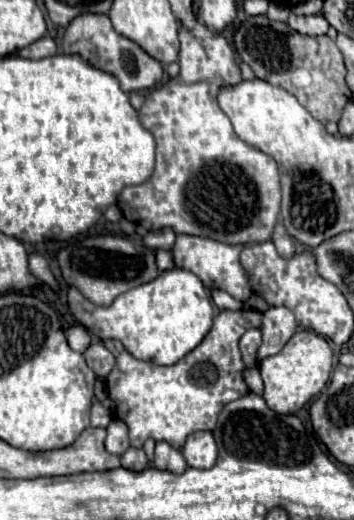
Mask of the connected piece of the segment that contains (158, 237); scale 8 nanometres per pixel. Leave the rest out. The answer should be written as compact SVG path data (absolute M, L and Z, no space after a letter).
M164 228L164 230L158 230L158 232L148 232L144 236L144 244L148 248L156 248L156 250L158 248L170 250L172 244L174 244L174 240L176 240L176 236L174 236L174 232L170 228Z

